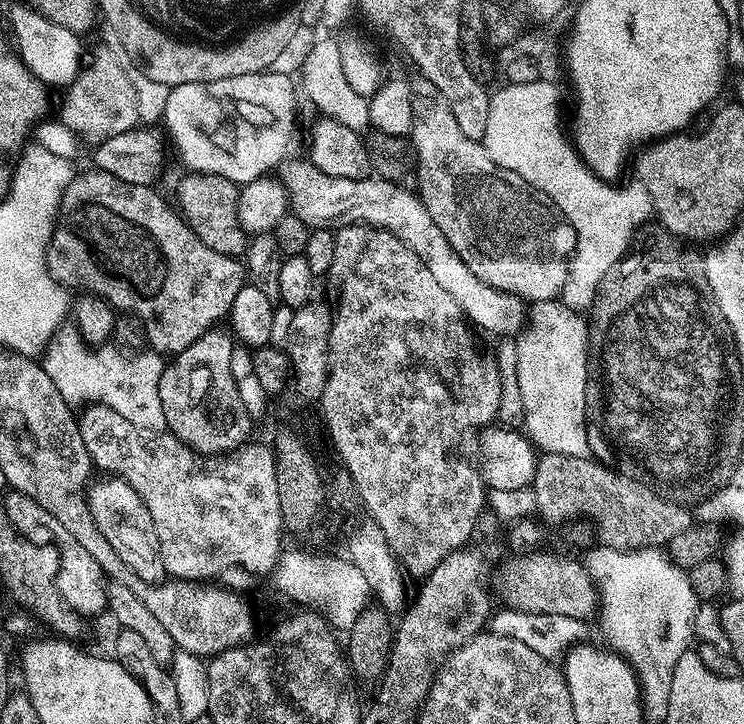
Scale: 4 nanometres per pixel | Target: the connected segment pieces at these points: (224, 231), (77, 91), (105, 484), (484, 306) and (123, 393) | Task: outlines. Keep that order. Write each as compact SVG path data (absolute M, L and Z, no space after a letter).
M189 171L184 175L188 176L182 177L180 185L176 188L175 203L178 205L180 215L190 226L190 230L194 230L194 234L198 234L198 238L202 238L202 242L206 242L210 250L218 250L218 254L227 256L243 257L249 237L238 222L240 188L218 174Z
M108 48L98 49L92 65L83 67L76 75L76 81L68 85L63 93L64 105L60 108L59 123L65 124L81 141L89 140L92 146L141 123L138 98L131 84L129 69L120 65L121 57L117 56Z
M104 478L87 489L90 514L94 514L94 522L98 530L102 530L102 538L114 546L114 554L126 562L126 566L138 578L148 584L158 584L165 579L162 566L162 554L158 546L158 534L154 534L154 518L150 518L150 510L142 502L140 495L119 478Z
M285 159L284 163L278 169L278 179L284 185L288 195L291 215L299 218L309 229L314 228L337 228L352 224L367 224L369 227L385 229L394 234L408 248L414 250L421 258L423 265L430 271L430 274L436 279L438 286L454 299L454 302L460 308L463 317L469 320L471 325L478 325L482 329L494 334L517 335L523 327L526 318L526 308L518 297L508 295L505 292L494 290L493 287L486 285L480 278L471 273L470 268L466 266L462 258L454 253L454 248L447 242L446 236L442 234L431 218L430 212L420 200L419 195L405 185L392 183L389 180L377 176L369 176L366 179L337 178L330 174L324 174L318 170L318 166L312 164L311 159L292 160Z
M63 324L52 336L50 343L42 353L42 363L51 382L57 387L63 400L73 408L79 406L91 406L93 404L104 405L112 410L117 410L122 418L126 418L131 425L140 431L151 434L165 429L165 412L162 410L162 400L158 393L158 383L164 373L165 357L161 353L151 350L145 352L124 353L111 344L93 346L81 335L80 330L74 324Z

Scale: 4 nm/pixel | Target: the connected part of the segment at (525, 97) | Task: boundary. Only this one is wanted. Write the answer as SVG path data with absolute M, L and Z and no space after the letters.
M538 79L521 84L505 83L503 87L488 97L490 114L482 141L484 154L542 190L552 199L555 211L568 219L576 235L576 252L574 248L562 301L572 309L587 310L592 307L598 282L602 282L606 270L629 251L632 235L648 219L653 219L652 199L646 186L638 182L616 188L620 186L600 179L584 167L565 129L564 132L560 129L560 92L555 83Z

